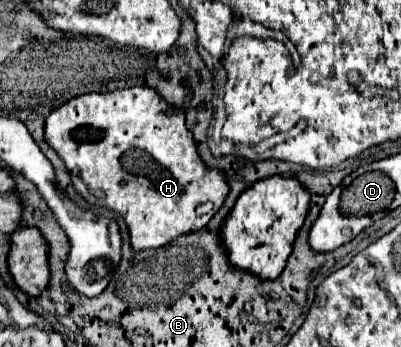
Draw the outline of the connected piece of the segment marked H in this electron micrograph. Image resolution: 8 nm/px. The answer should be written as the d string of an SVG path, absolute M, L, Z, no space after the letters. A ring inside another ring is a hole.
M131 87L109 93L85 93L63 103L45 119L45 141L67 163L73 187L89 205L107 207L125 219L131 247L135 251L163 247L179 235L205 227L211 215L223 205L229 191L223 173L217 169L207 169L197 155L193 135L185 127L183 109L171 107L159 99L153 89L147 87ZM207 201L217 209L205 215L197 215L197 207Z

